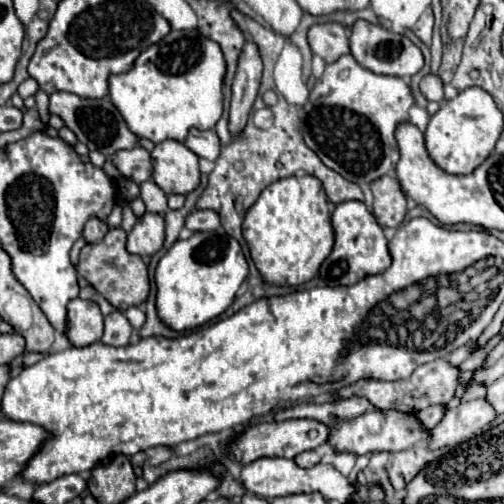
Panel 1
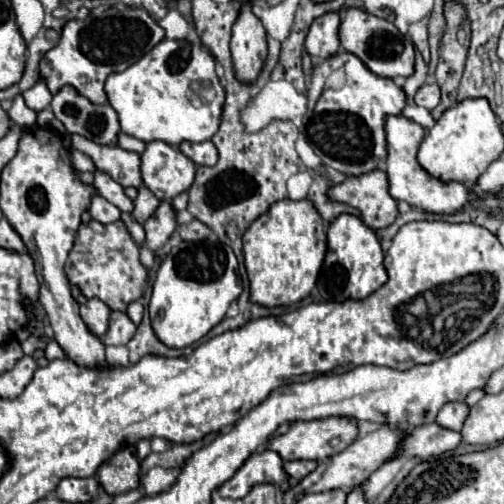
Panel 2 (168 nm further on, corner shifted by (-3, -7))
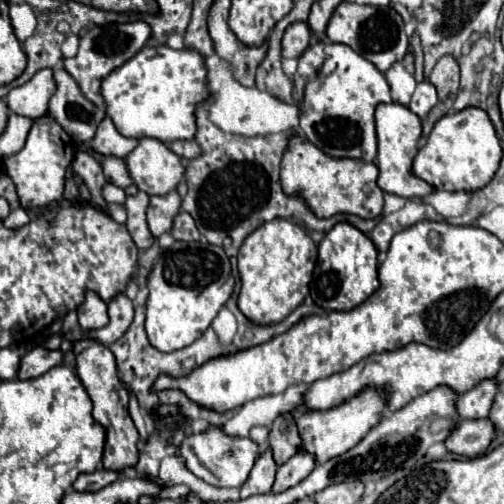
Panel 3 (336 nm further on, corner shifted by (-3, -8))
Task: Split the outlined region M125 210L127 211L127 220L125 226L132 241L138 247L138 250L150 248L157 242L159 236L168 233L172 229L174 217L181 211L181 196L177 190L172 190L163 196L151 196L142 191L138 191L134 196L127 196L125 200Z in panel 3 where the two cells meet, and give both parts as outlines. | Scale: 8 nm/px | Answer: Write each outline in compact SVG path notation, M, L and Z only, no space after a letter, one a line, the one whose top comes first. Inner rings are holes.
M172 190L163 196L149 197L147 223L156 239L172 229L173 220L178 211L181 211L181 196L177 190Z
M138 191L134 196L127 196L125 200L125 210L127 211L125 226L138 250L148 249L154 242L157 242L156 237L150 232L148 227L148 206L148 194L142 191Z

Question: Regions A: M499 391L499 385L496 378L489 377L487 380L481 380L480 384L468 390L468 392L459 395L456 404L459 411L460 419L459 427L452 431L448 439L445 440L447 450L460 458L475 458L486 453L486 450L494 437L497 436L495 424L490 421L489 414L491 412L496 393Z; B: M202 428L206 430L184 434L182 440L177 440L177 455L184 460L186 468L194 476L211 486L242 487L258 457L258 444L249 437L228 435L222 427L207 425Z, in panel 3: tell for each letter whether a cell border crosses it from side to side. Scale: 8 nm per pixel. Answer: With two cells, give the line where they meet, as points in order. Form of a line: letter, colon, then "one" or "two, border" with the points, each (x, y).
A: two, border (488, 417), (474, 418), (461, 419)
B: one

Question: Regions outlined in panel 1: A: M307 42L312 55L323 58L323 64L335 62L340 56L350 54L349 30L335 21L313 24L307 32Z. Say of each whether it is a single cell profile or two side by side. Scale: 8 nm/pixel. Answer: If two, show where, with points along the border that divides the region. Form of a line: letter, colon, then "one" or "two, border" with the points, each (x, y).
A: one

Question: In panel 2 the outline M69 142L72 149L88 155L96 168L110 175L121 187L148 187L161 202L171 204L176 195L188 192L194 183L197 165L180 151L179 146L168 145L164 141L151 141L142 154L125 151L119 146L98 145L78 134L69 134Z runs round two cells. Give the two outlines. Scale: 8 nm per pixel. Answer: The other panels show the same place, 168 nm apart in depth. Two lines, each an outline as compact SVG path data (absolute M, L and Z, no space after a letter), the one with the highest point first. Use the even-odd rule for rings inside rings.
M69 134L69 142L72 149L88 155L96 168L110 175L121 187L143 186L141 154L125 151L119 146L98 145L78 134Z
M151 141L141 154L143 186L161 202L171 204L180 193L191 190L197 165L179 146Z

